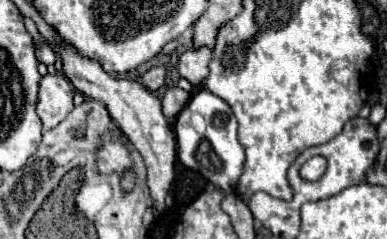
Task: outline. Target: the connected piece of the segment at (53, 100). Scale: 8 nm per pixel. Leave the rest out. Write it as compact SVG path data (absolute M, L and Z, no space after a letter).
M48 74L42 78L36 112L44 128L58 126L72 112L72 106L74 106L72 96L74 96L74 86L66 76Z

